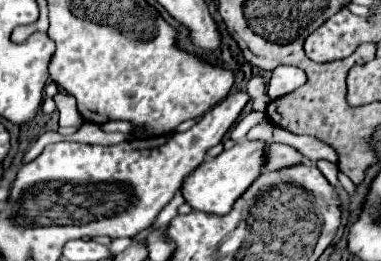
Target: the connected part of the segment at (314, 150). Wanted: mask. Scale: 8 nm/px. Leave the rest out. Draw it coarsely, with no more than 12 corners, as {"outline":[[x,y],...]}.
{"outline":[[274,127],[272,139],[294,147],[312,163],[338,161],[330,145]]}

